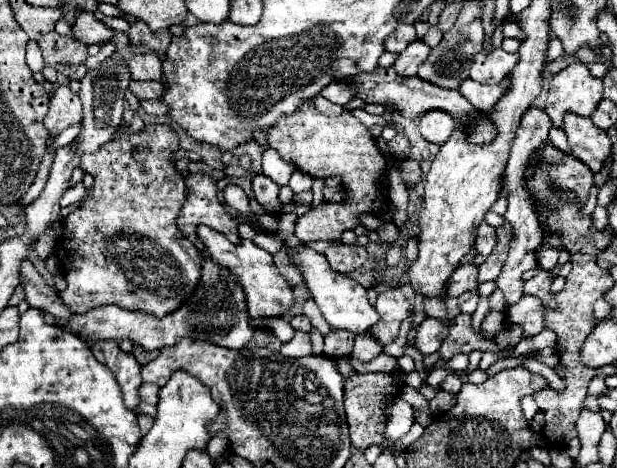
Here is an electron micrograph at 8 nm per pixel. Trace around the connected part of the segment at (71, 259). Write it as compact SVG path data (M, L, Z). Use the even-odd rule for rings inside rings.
M121 123L115 137L111 141L107 141L99 151L81 155L81 169L85 173L93 175L93 197L87 199L77 211L69 213L69 217L63 219L63 227L71 233L71 237L61 237L61 239L57 239L57 245L55 245L55 257L59 259L63 277L67 279L67 291L61 293L61 299L65 299L65 305L73 307L73 311L77 311L77 313L87 313L87 311L101 307L101 305L119 305L125 309L149 311L149 315L161 317L161 315L169 315L169 311L175 311L177 307L181 307L181 303L193 293L193 289L199 281L199 253L189 241L183 239L183 235L179 235L179 229L175 225L177 213L181 211L181 205L185 201L183 175L175 167L175 153L179 151L179 135L169 125L153 125L151 123L151 125L145 125L143 131L139 131L139 133L129 133L125 127L127 125Z

